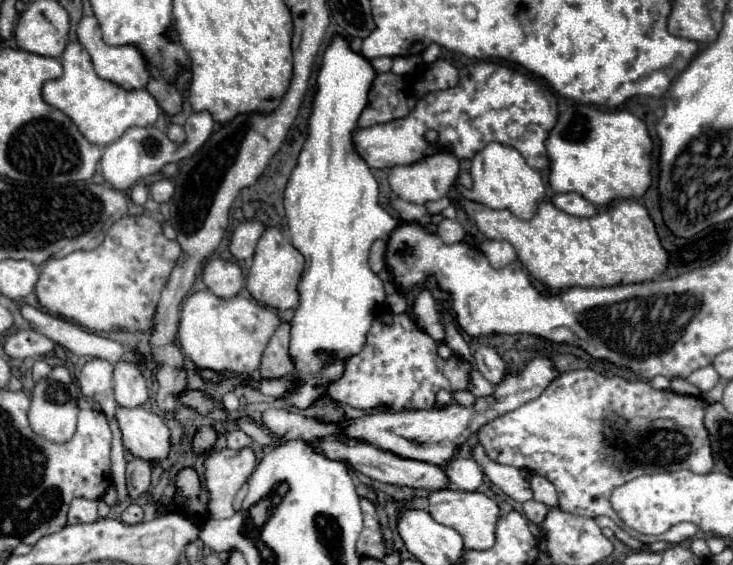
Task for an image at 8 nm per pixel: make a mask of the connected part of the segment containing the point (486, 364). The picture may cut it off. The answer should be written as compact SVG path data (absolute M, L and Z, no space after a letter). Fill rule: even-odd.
M479 346L475 350L475 368L491 382L491 384L499 384L505 376L505 362L501 360L501 356L489 348L489 346Z

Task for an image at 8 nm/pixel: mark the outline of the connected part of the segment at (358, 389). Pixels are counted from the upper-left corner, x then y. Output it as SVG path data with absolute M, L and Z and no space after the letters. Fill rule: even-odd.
M397 314L391 320L373 320L363 350L347 360L343 376L329 386L329 396L341 404L353 408L421 408L429 410L435 406L435 396L441 388L455 392L467 390L471 364L459 356L449 360L439 358L435 340L421 332L407 314Z

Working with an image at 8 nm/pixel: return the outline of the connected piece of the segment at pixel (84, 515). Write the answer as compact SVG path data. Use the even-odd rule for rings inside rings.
M75 498L71 502L69 514L67 514L67 524L79 524L79 522L95 522L97 516L97 500L85 500L85 498Z

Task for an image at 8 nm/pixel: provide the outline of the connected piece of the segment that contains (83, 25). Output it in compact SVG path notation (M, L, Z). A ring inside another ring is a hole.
M83 16L79 20L79 24L77 24L77 40L79 38L81 38L81 46L89 52L99 78L111 80L111 82L123 86L125 90L145 88L145 84L149 80L149 72L145 70L145 58L141 56L141 52L135 46L107 46L103 42L103 38L101 38L101 28L97 26L95 16Z

